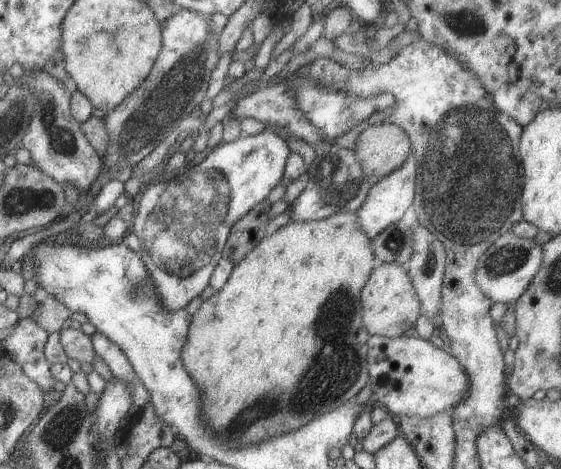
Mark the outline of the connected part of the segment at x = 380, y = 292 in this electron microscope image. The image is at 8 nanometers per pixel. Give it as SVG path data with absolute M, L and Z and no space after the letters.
M395 261L381 263L373 269L361 287L360 297L362 323L370 335L387 338L398 337L420 316L420 302L405 267Z

